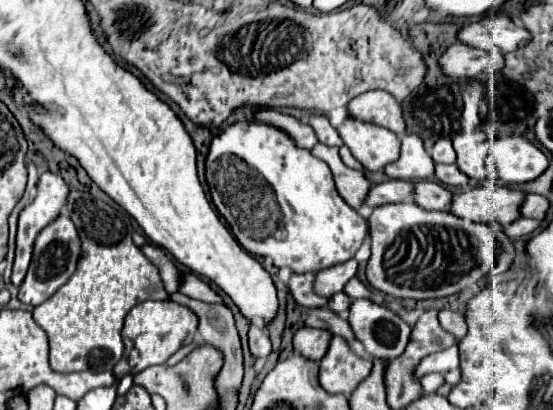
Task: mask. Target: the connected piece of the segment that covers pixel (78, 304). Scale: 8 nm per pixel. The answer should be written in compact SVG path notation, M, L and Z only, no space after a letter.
M71 191L69 201L65 205L65 215L73 219L79 237L83 241L81 257L77 263L77 271L73 277L47 301L37 305L33 309L33 319L45 329L49 335L49 363L55 371L69 373L69 371L105 371L113 369L117 365L117 359L123 355L123 341L121 341L121 329L125 315L141 301L155 299L155 301L167 301L169 293L163 287L163 281L159 277L157 267L141 253L141 249L133 243L133 227L131 217L107 205L101 199L95 199L91 193L83 191Z

